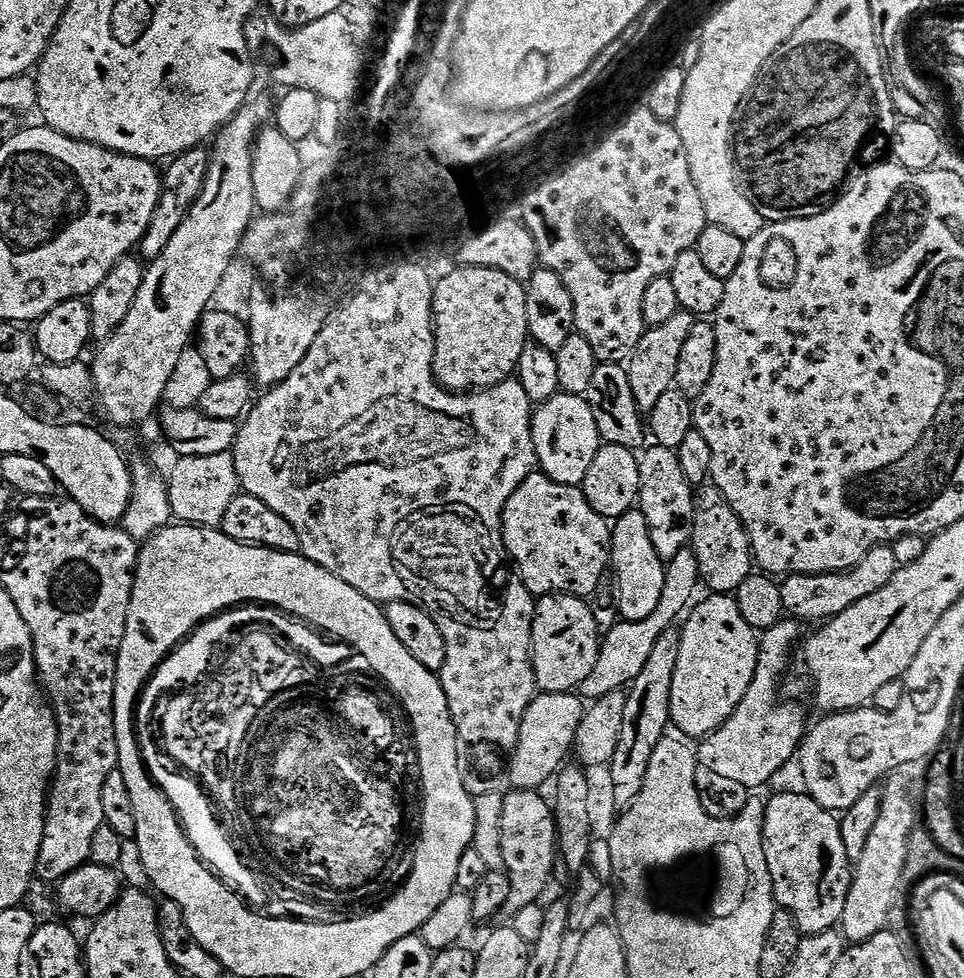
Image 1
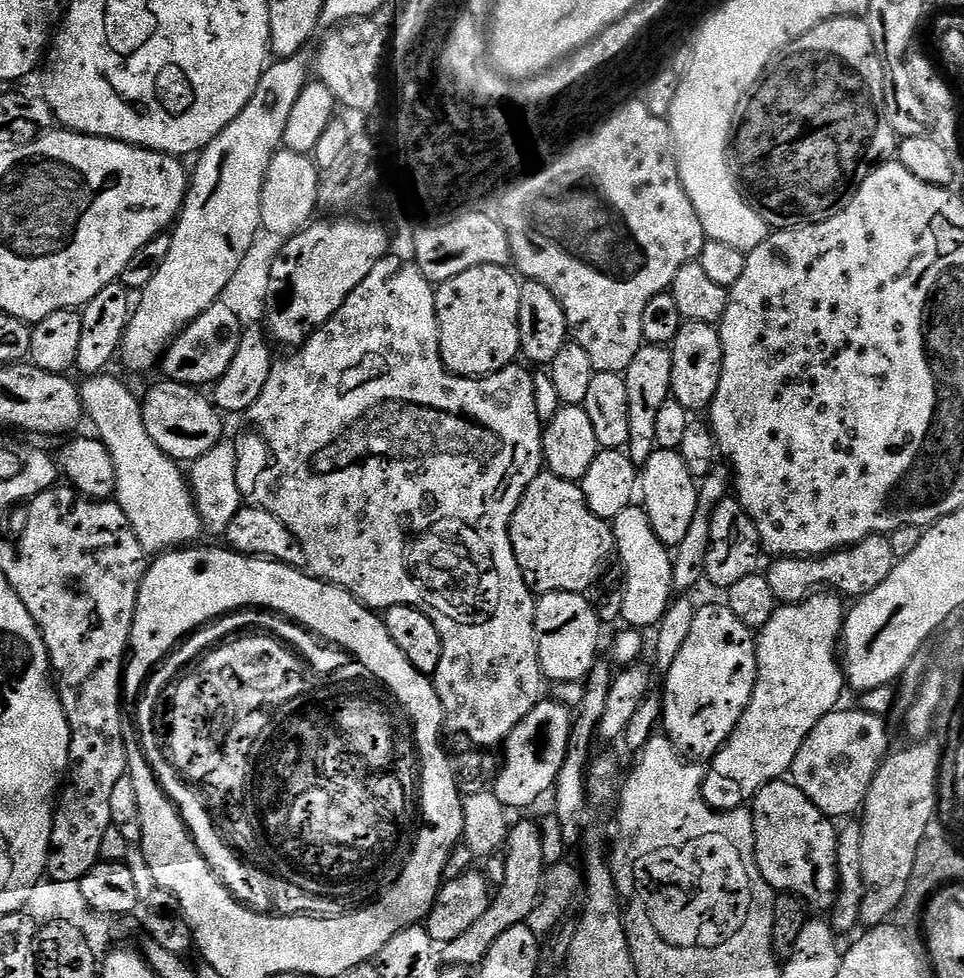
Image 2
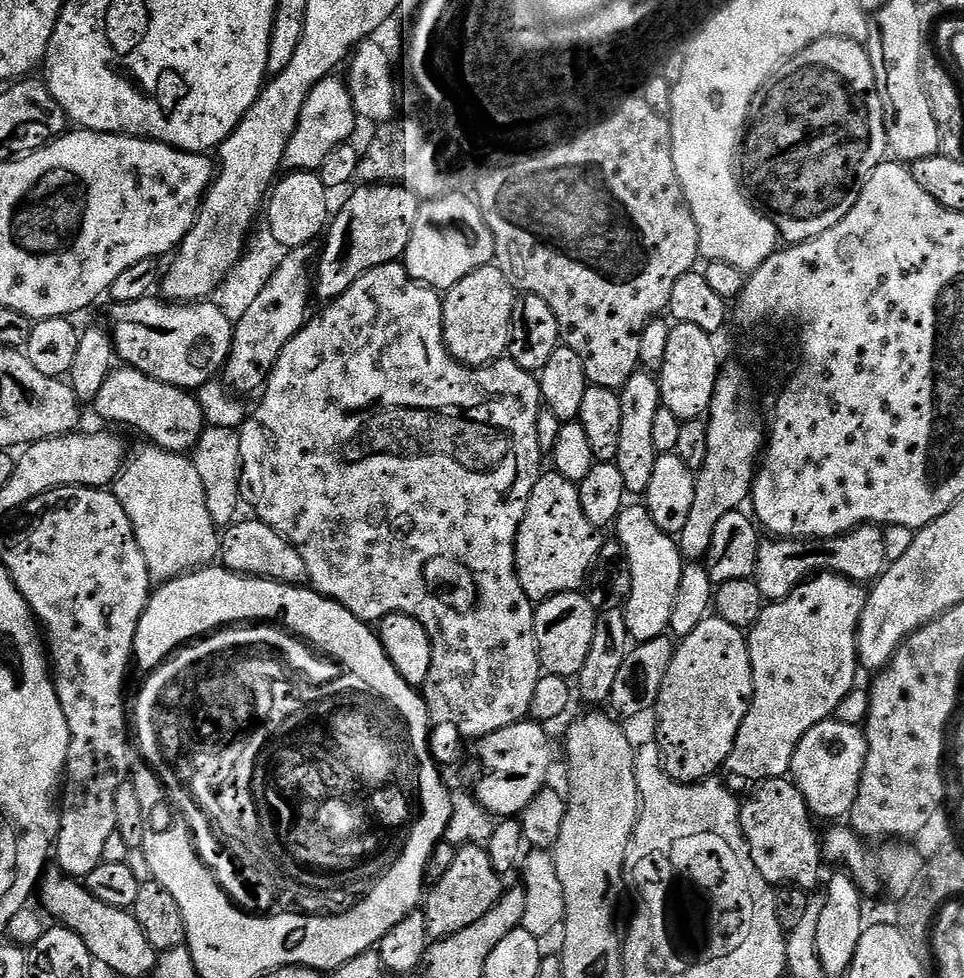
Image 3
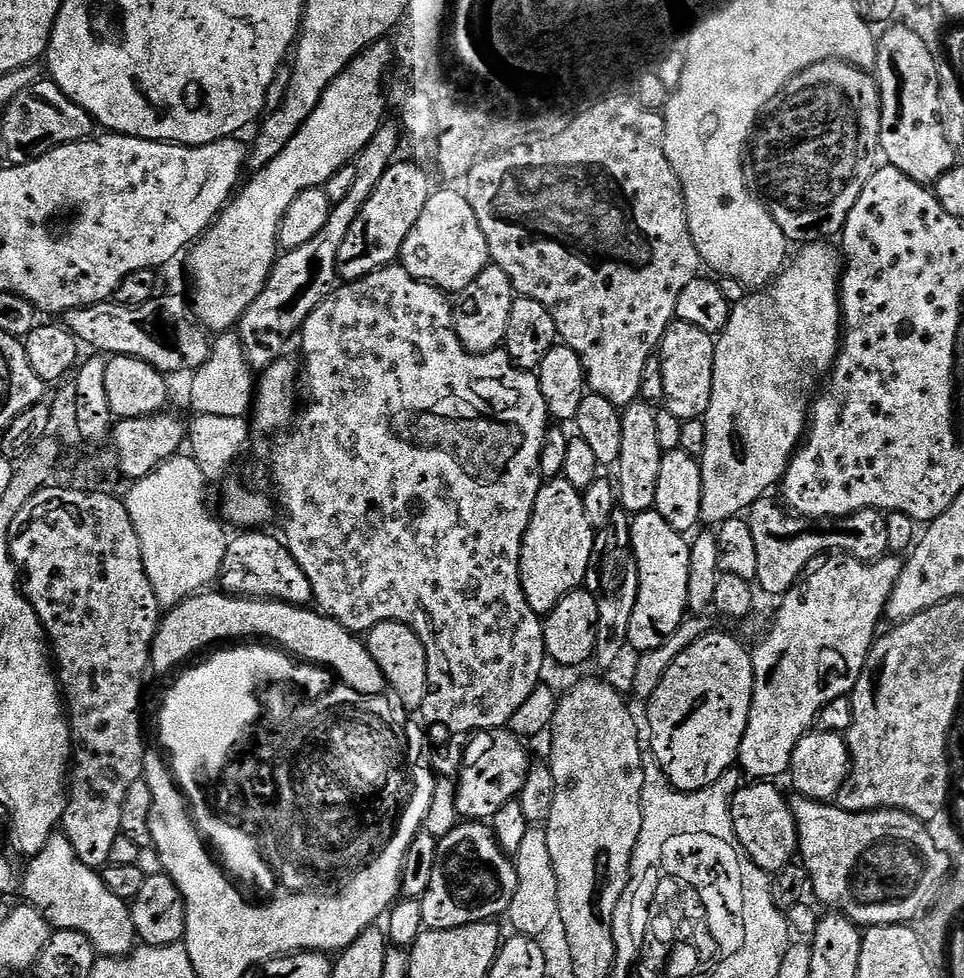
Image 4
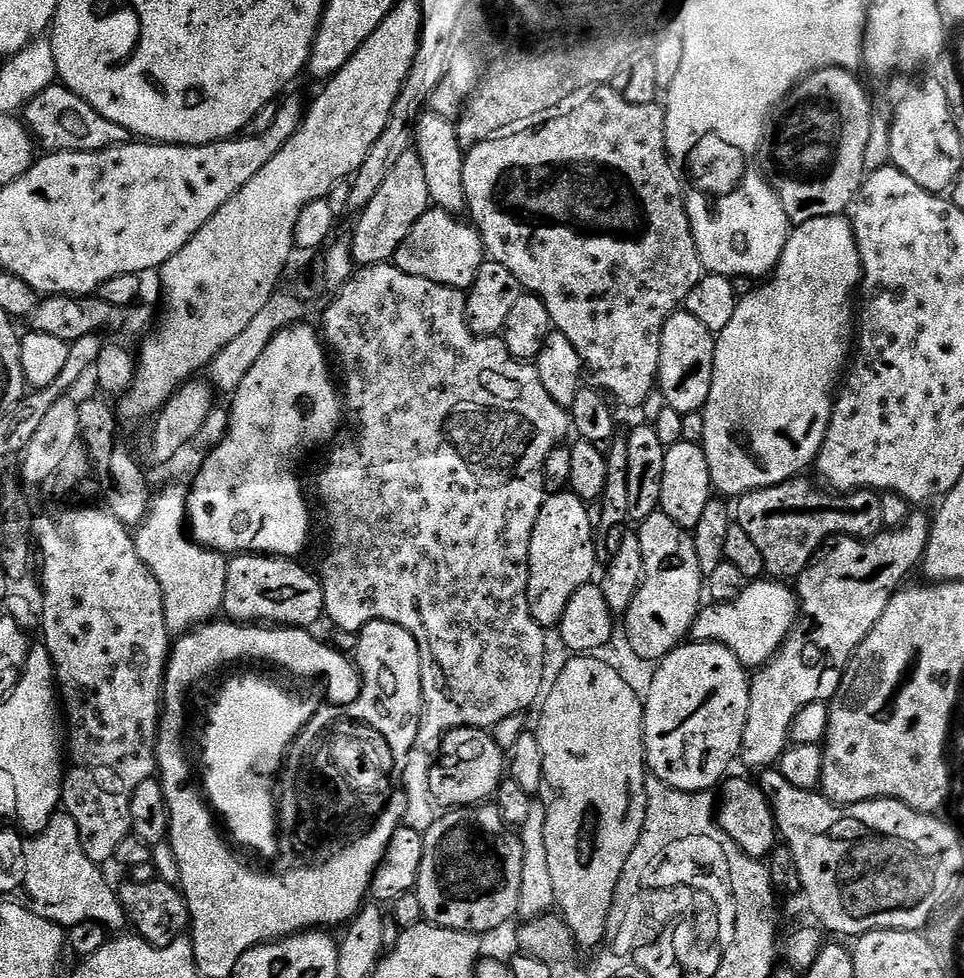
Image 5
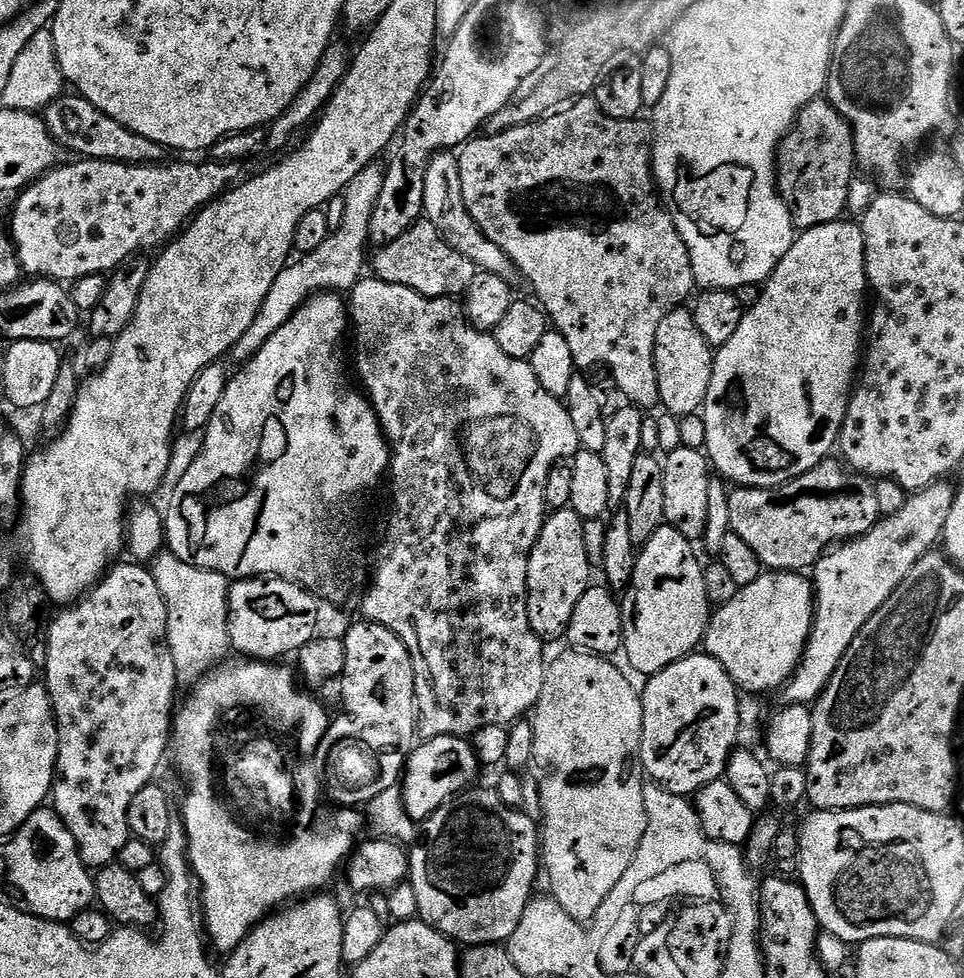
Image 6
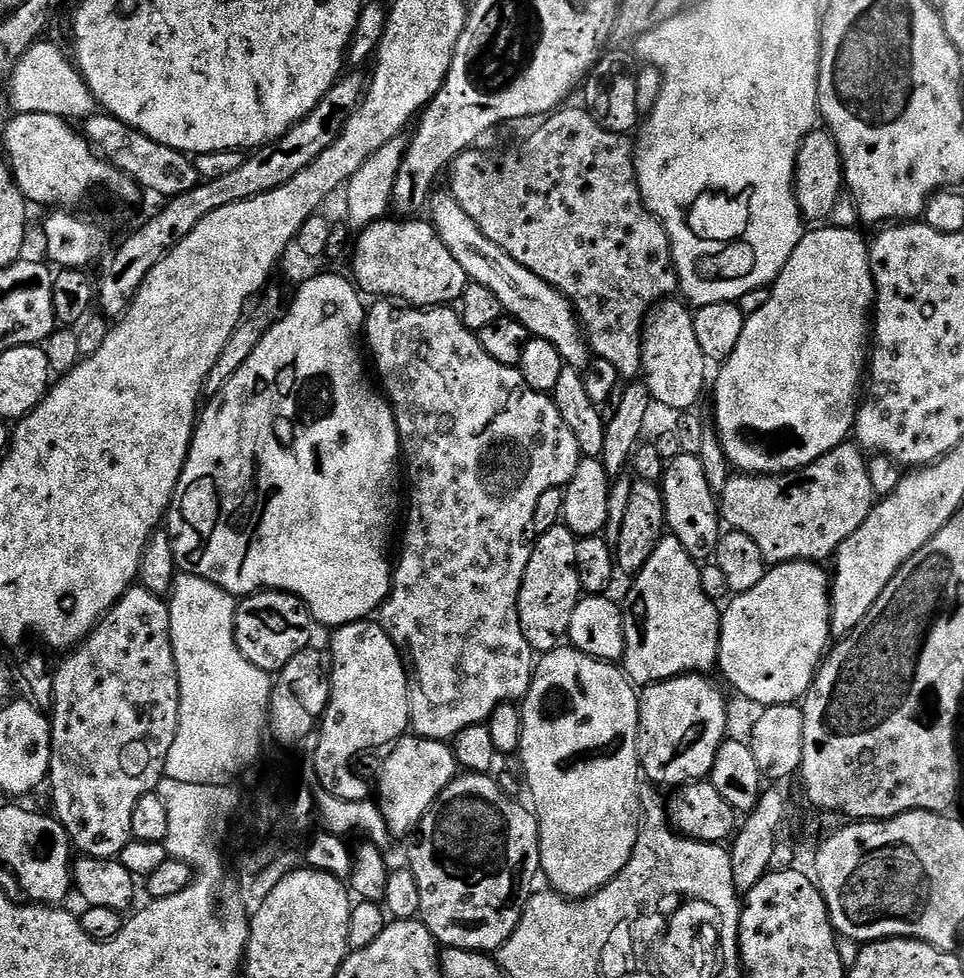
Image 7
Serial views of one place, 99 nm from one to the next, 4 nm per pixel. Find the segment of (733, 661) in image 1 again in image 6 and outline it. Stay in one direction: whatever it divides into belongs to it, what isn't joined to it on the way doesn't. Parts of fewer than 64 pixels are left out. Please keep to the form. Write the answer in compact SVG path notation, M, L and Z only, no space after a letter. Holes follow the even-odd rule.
M693 654L666 666L666 670L655 672L654 675L647 677L647 684L642 689L640 701L642 702L642 742L640 743L640 762L643 771L649 781L655 782L661 788L669 791L670 794L678 794L689 798L695 797L697 792L704 789L707 784L721 779L725 775L728 760L732 757L734 749L737 747L738 728L739 728L739 700L741 693L736 684L726 674L722 662L718 662L714 657L707 654Z

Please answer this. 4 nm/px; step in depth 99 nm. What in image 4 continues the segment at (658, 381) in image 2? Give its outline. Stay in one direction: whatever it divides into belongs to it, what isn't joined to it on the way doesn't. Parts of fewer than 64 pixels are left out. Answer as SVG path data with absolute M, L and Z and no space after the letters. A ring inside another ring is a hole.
M637 402L623 409L620 418L622 450L618 467L615 469L617 472L614 484L618 489L619 507L629 514L650 512L656 507L658 469L662 467L662 458L664 457L664 451L658 444L656 413L657 409L651 403Z

